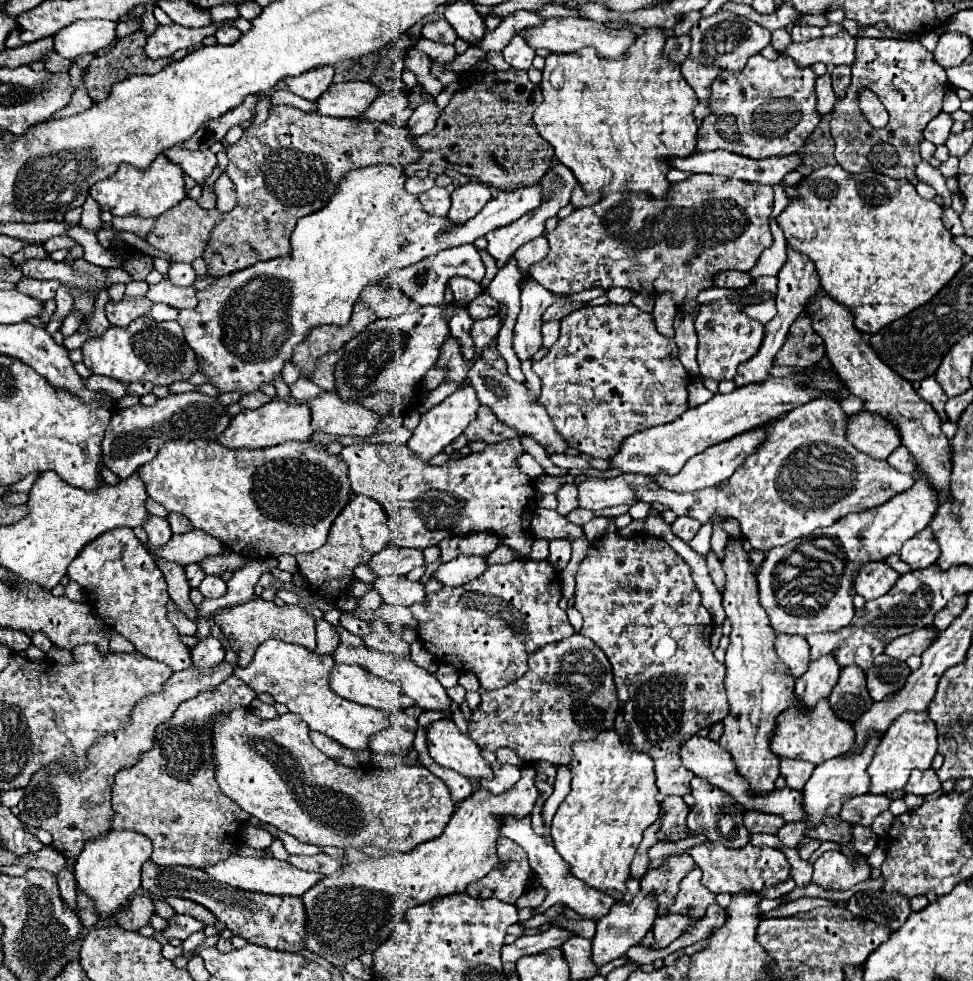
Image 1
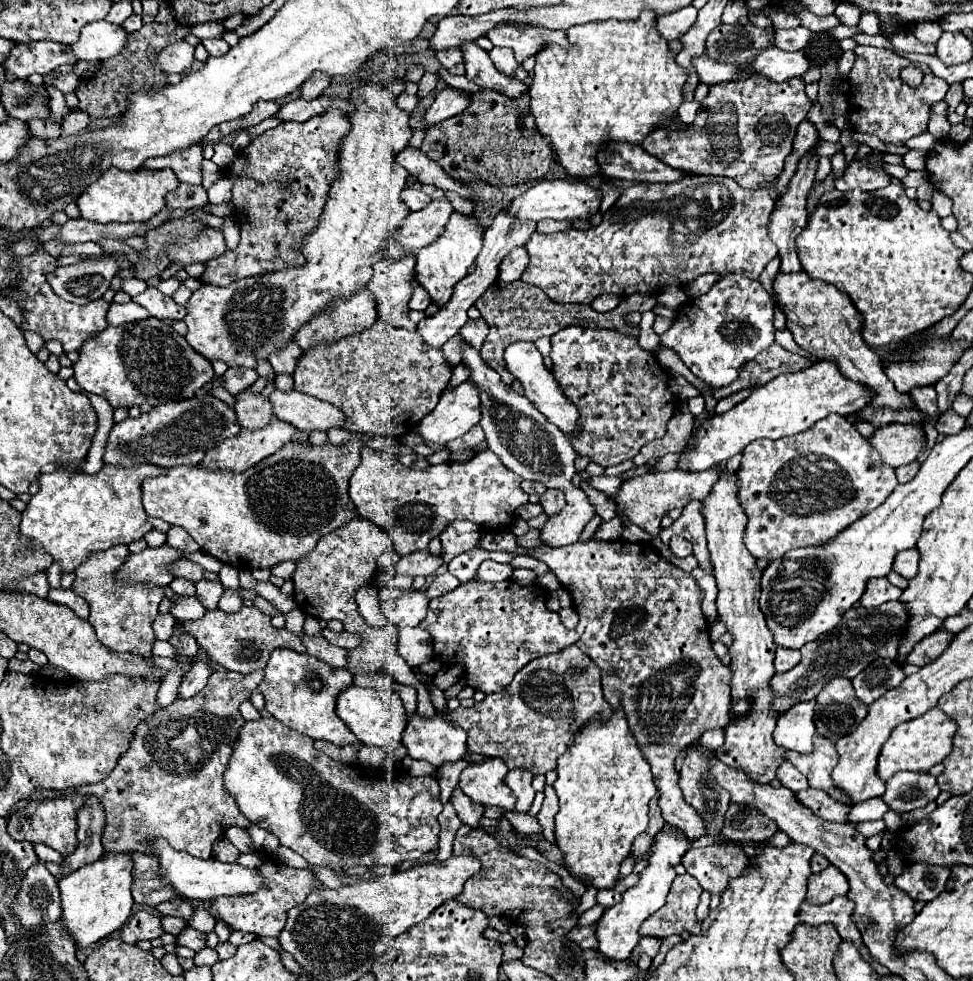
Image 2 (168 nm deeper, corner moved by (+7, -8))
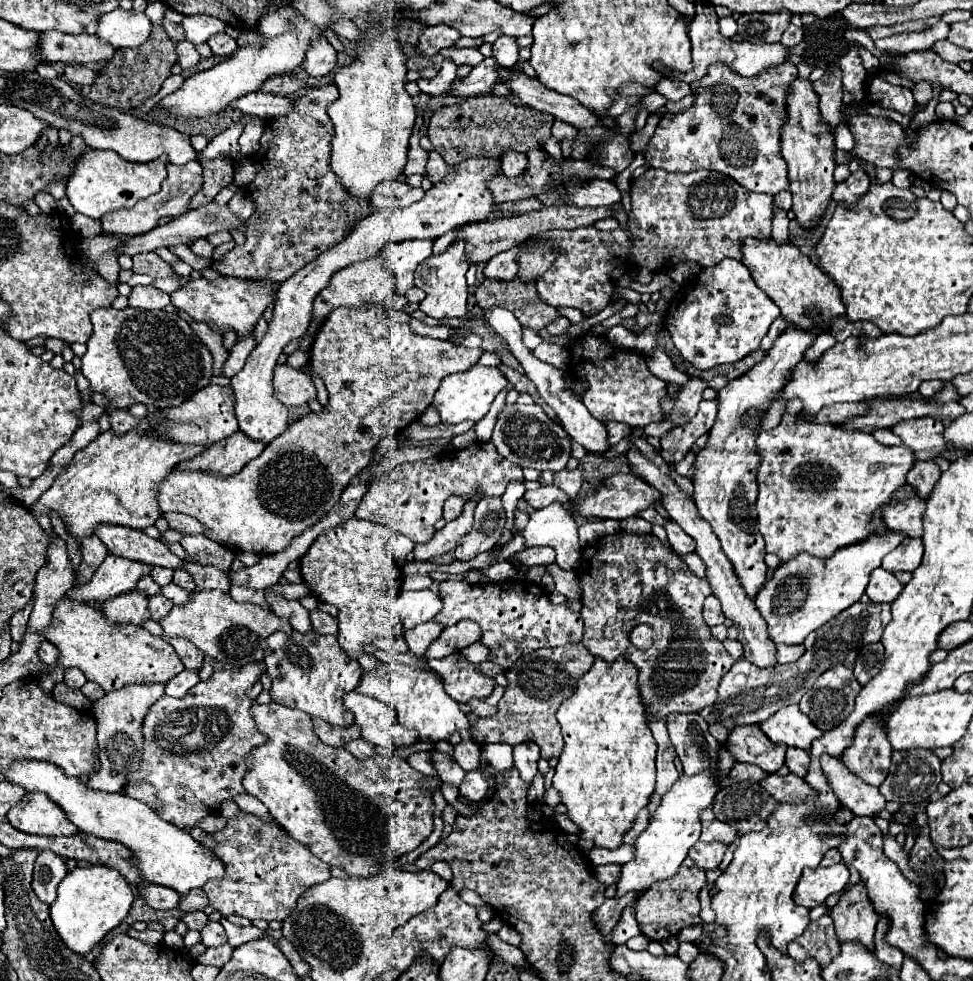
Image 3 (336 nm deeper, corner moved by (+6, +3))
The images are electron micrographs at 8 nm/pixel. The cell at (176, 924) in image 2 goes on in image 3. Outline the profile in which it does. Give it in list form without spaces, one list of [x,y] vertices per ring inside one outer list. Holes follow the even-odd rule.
[[[188,912],[182,916],[182,922],[188,926],[188,930],[202,930],[208,922],[208,916],[204,912]]]

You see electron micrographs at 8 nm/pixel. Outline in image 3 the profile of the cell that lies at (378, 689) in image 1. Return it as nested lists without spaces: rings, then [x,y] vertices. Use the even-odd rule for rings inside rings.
[[[356,690],[342,696],[344,706],[354,714],[354,722],[362,730],[362,738],[374,746],[410,746],[418,734],[398,724],[394,706],[376,698],[364,696]]]

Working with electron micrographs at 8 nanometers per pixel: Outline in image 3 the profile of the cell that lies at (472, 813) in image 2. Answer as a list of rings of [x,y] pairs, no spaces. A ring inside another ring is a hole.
[[[432,752],[432,760],[434,760],[434,768],[438,770],[440,780],[444,784],[452,784],[452,786],[460,788],[466,772],[454,762],[454,758],[446,756],[446,754],[440,754],[440,752]]]

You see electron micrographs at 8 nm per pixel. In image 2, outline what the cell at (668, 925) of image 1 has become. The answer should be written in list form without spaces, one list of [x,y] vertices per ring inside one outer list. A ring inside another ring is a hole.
[[[641,939],[631,957],[633,957],[633,961],[637,961],[637,957],[641,953],[647,953],[649,957],[655,957],[659,953],[659,947],[661,947],[661,939]]]

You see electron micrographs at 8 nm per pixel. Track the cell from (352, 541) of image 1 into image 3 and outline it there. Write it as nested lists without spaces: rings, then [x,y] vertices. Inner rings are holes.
[[[350,518],[320,534],[300,558],[300,574],[304,584],[310,588],[310,596],[320,602],[334,604],[340,610],[338,642],[352,660],[358,660],[364,654],[364,644],[372,644],[374,638],[404,634],[402,622],[394,620],[388,612],[390,600],[394,600],[402,586],[400,568],[384,552],[384,544],[390,536],[392,530],[382,524]]]

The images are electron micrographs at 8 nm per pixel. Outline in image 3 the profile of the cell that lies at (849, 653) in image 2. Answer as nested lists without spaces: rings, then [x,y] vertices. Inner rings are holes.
[[[858,602],[846,608],[844,612],[840,612],[838,616],[834,616],[834,620],[810,632],[810,636],[806,636],[804,640],[806,652],[794,664],[776,664],[774,668],[758,668],[756,664],[750,664],[744,658],[740,658],[730,668],[730,672],[722,676],[716,704],[704,708],[700,716],[704,716],[704,720],[708,720],[710,724],[718,722],[726,726],[728,730],[738,724],[762,724],[764,720],[768,720],[768,716],[776,714],[782,706],[798,704],[800,698],[812,688],[814,680],[818,680],[818,676],[828,668],[832,666],[850,668],[862,646],[880,642],[880,636],[888,626],[888,622],[890,622],[890,604]]]

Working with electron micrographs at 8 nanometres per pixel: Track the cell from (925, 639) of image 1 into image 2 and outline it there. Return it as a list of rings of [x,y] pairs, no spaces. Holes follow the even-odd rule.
[[[941,629],[941,631],[937,631],[937,635],[929,635],[929,639],[917,643],[917,649],[913,651],[913,655],[909,655],[907,663],[923,667],[923,665],[935,661],[949,647],[951,641],[953,641],[953,633]]]

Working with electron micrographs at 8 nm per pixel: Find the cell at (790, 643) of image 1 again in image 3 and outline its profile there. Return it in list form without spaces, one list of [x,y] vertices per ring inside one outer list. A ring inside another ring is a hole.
[[[776,644],[776,658],[778,664],[786,664],[786,662],[794,662],[804,654],[804,646],[786,646],[786,644]]]

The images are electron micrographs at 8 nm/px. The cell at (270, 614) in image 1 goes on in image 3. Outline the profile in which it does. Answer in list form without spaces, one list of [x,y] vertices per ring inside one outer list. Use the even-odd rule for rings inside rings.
[[[218,590],[196,592],[186,606],[174,606],[170,614],[160,620],[160,626],[164,628],[164,638],[186,636],[206,656],[230,668],[238,668],[248,662],[260,662],[264,656],[266,638],[270,634],[274,632],[292,634],[292,628],[284,618],[268,614],[258,604],[236,602],[232,600],[230,594],[222,594]]]

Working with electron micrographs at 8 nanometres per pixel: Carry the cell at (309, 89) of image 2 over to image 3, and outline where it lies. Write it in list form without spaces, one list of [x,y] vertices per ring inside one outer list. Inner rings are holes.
[[[318,40],[310,46],[304,60],[304,70],[308,76],[326,76],[336,66],[336,50],[328,40]]]

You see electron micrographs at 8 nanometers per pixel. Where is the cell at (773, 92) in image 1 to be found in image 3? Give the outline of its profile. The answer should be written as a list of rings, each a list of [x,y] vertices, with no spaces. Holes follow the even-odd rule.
[[[792,62],[774,66],[758,76],[744,78],[730,72],[724,64],[712,64],[708,74],[694,84],[696,100],[694,106],[678,114],[666,114],[656,126],[654,136],[650,138],[644,158],[652,168],[662,168],[666,172],[694,172],[700,168],[716,170],[726,176],[732,176],[740,186],[752,192],[768,192],[778,194],[788,190],[786,176],[786,160],[782,160],[780,152],[780,136],[782,128],[788,120],[786,112],[786,88],[790,88],[792,80],[796,80],[796,66]]]

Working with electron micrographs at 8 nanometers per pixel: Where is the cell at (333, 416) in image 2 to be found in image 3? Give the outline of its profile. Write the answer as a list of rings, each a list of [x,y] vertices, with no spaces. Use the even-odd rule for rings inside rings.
[[[286,364],[274,368],[274,388],[276,398],[288,408],[304,406],[316,400],[316,386],[312,378],[306,372],[294,370]]]

